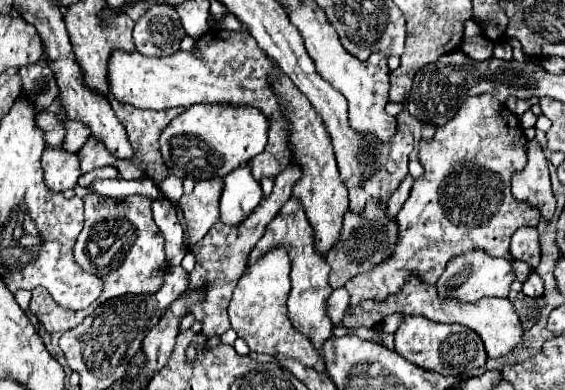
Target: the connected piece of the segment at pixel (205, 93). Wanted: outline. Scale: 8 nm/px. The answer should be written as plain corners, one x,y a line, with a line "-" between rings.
208,30
208,34
200,36
190,52
174,52
166,58
146,58
138,52
114,52
108,66
108,80
110,92
116,100
132,104
142,110
168,110
174,106
192,106
192,104
224,104
224,106
252,106
260,110
268,118
268,146
266,152
258,154
252,162
248,162
252,176
260,182
262,178
274,178
280,174
280,160
290,160
290,120
286,118
286,110
282,100
272,90
272,76
274,76
274,62
270,62
256,46
254,38
246,34
246,30
230,34
228,30

